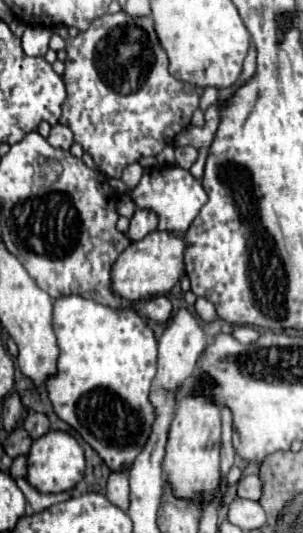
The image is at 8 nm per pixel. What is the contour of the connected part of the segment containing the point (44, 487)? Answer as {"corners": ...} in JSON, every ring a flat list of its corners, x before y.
{"corners":[[48,431,44,437,32,443,28,453,28,483,40,493,62,493,76,487,84,475,84,451,78,441,64,431]]}

